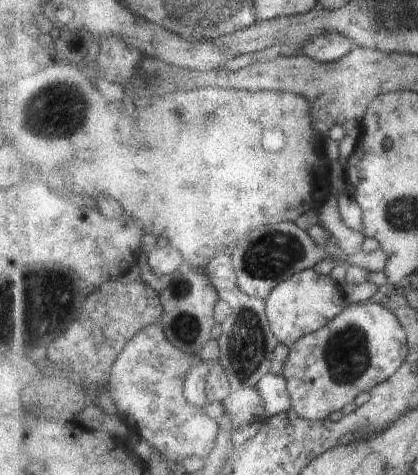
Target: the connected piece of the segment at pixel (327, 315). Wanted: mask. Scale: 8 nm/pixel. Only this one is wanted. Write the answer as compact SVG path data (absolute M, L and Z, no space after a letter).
M317 269L304 270L282 282L266 301L273 332L281 343L290 347L308 334L325 328L347 308L343 287L330 275L320 273Z

